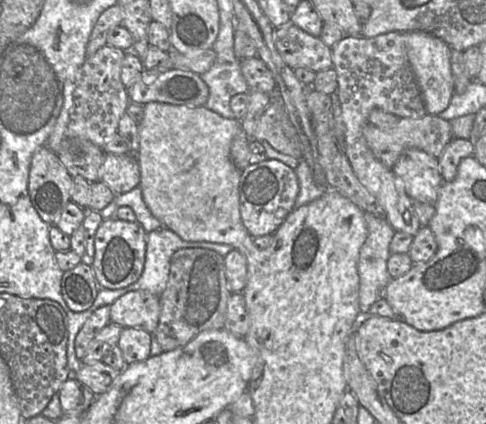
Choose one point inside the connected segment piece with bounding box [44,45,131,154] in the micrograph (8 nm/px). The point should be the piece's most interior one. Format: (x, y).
(95, 101)

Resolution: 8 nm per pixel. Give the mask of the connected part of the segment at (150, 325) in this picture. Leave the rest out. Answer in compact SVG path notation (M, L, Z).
M145 290L130 291L110 305L111 323L153 333L161 312L159 295Z

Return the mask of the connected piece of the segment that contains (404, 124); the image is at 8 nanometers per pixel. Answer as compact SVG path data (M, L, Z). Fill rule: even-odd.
M428 113L418 119L399 118L398 122L390 128L379 128L367 123L363 129L363 136L375 157L390 170L392 170L400 154L406 149L419 149L438 158L453 139L450 122L438 115Z

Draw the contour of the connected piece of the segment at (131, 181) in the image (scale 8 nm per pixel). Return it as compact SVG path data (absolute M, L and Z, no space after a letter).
M106 154L98 179L115 194L123 194L139 186L140 170L133 154Z

